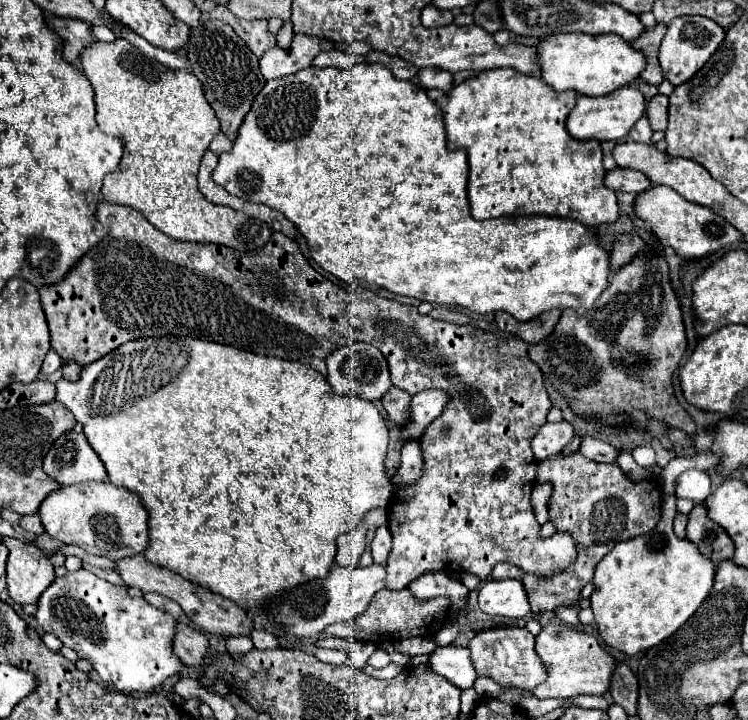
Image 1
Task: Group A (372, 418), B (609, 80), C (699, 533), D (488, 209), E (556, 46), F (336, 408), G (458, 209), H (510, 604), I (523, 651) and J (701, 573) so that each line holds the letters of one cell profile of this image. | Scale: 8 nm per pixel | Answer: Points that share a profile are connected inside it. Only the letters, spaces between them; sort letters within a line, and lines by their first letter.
A F
B E
C
D
G
H
I
J

